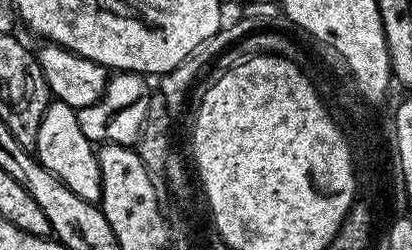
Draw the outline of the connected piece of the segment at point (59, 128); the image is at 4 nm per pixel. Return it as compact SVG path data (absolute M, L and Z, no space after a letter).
M54 100L44 112L40 120L36 157L40 165L48 168L48 172L52 172L52 176L59 178L68 188L72 188L72 192L76 192L80 200L101 203L102 173L98 164L96 146L88 140L88 136L84 136L84 132L80 132L78 111L68 104Z

